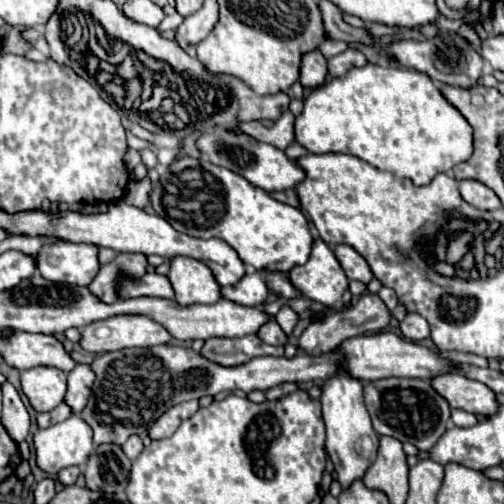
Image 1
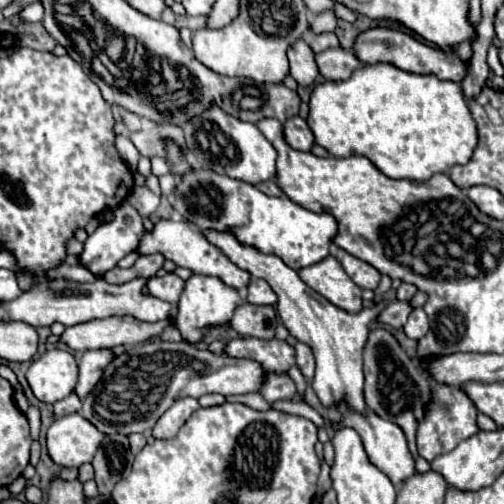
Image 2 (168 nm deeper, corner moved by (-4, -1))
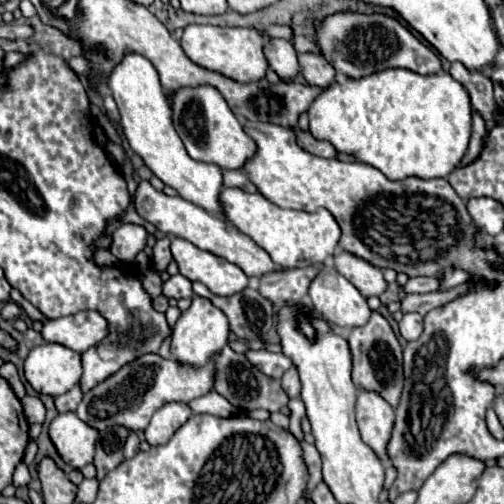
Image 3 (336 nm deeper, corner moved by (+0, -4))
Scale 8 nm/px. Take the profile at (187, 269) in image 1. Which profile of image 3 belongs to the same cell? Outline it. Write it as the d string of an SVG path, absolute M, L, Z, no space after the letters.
M196 296L190 304L188 310L184 310L172 330L172 356L180 362L186 364L194 364L194 366L204 366L218 350L222 350L228 344L228 320L226 314L218 308L214 308L214 304L210 304L210 300Z

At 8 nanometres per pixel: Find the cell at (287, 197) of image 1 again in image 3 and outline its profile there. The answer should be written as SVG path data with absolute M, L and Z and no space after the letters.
M224 170L224 186L236 186L246 192L258 192L258 188L252 184L252 180L246 176L244 170Z

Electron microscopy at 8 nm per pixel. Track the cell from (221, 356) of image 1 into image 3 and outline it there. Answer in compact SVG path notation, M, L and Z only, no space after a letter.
M246 350L246 358L250 364L254 364L260 372L266 376L272 376L274 380L280 380L282 374L292 366L290 358L284 354L274 354L270 350Z

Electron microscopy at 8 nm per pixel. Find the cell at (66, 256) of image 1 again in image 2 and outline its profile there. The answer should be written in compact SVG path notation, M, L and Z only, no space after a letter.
M124 201L116 209L114 221L100 225L96 233L84 241L84 253L80 255L82 265L96 275L104 275L114 269L124 255L138 247L142 235L142 217L128 201Z

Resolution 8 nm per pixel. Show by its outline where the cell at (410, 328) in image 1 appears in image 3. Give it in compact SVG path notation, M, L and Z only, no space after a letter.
M416 312L404 314L398 326L400 326L400 334L404 340L416 340L422 334L422 316Z

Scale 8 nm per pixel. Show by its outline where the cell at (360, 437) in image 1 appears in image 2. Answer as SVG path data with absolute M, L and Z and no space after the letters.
M208 229L202 233L212 245L216 245L240 269L248 271L252 277L260 277L270 283L270 287L278 295L278 313L288 333L294 335L300 343L306 343L314 353L316 377L314 377L312 387L316 395L320 397L322 405L330 407L330 401L338 401L338 397L350 397L352 411L366 409L366 403L362 397L362 385L364 385L362 345L366 343L366 333L368 333L372 319L388 305L388 301L378 301L376 307L364 309L362 313L346 313L344 309L338 309L328 299L324 299L314 289L310 289L298 277L298 273L290 269L278 255L266 255L252 245L240 243L232 231Z

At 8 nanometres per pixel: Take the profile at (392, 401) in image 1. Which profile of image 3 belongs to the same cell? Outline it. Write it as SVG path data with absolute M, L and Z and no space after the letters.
M378 312L372 314L372 318L350 332L350 354L352 354L352 380L356 388L378 392L392 408L398 408L398 400L402 396L404 388L404 376L402 376L402 348L384 316Z

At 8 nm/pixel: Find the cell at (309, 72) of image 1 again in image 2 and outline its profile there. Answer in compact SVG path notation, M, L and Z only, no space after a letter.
M296 41L286 51L290 61L290 75L298 81L298 85L310 85L318 77L318 67L314 61L314 53L306 41Z

